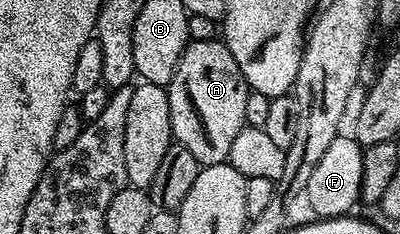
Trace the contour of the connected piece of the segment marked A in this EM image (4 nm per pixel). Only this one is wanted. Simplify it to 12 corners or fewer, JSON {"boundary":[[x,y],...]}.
{"boundary":[[225,40],[190,41],[166,90],[173,140],[220,165],[251,88]]}

